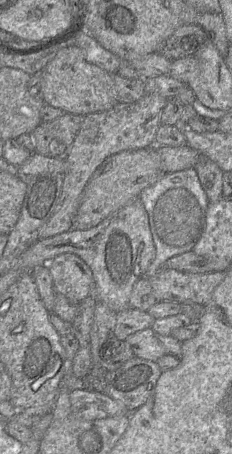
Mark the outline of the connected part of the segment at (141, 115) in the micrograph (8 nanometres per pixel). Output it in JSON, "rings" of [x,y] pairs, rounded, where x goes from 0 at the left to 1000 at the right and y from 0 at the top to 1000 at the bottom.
{"rings":[[[625,207],[573,227],[504,227],[487,238],[366,253],[353,278],[280,352],[276,399],[254,445],[207,489],[168,513],[168,526],[302,509],[362,419],[418,370],[474,344],[552,330],[668,322],[694,278],[694,247],[724,218],[685,207]]]}

